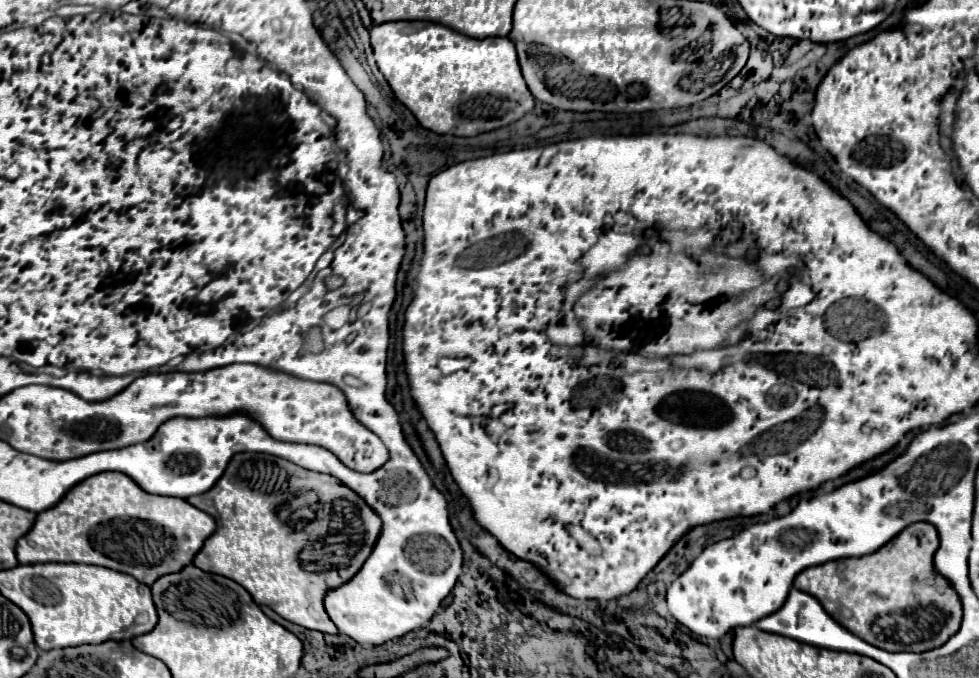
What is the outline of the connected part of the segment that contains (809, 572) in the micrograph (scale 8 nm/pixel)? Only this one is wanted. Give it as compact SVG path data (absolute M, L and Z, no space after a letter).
M914 523L898 533L878 551L860 559L838 559L824 565L804 569L794 587L820 601L824 611L850 633L858 635L866 643L884 651L930 651L944 645L958 629L962 621L962 603L952 585L934 571L934 553L938 545L938 533L930 523Z

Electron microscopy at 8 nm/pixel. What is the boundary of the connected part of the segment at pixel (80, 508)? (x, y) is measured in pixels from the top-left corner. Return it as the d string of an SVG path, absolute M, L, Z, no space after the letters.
M100 473L74 485L58 505L42 511L36 517L36 523L30 529L30 533L26 533L18 541L16 555L18 561L24 565L50 563L50 561L100 565L106 569L132 575L134 579L150 587L162 575L178 573L180 569L190 565L194 555L204 545L204 541L214 533L214 529L216 529L216 521L212 521L208 513L188 505L188 501L184 499L150 495L142 491L132 479L128 479L128 475L122 473Z

